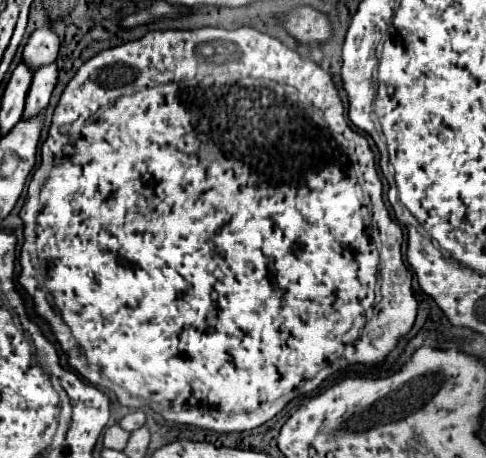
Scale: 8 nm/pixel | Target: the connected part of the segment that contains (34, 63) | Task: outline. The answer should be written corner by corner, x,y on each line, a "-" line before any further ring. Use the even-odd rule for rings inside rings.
37,29
37,31
33,31
33,35
29,37
29,41
25,45
23,59
33,69
39,65
51,63
57,59
59,45
61,45
61,41
53,29

